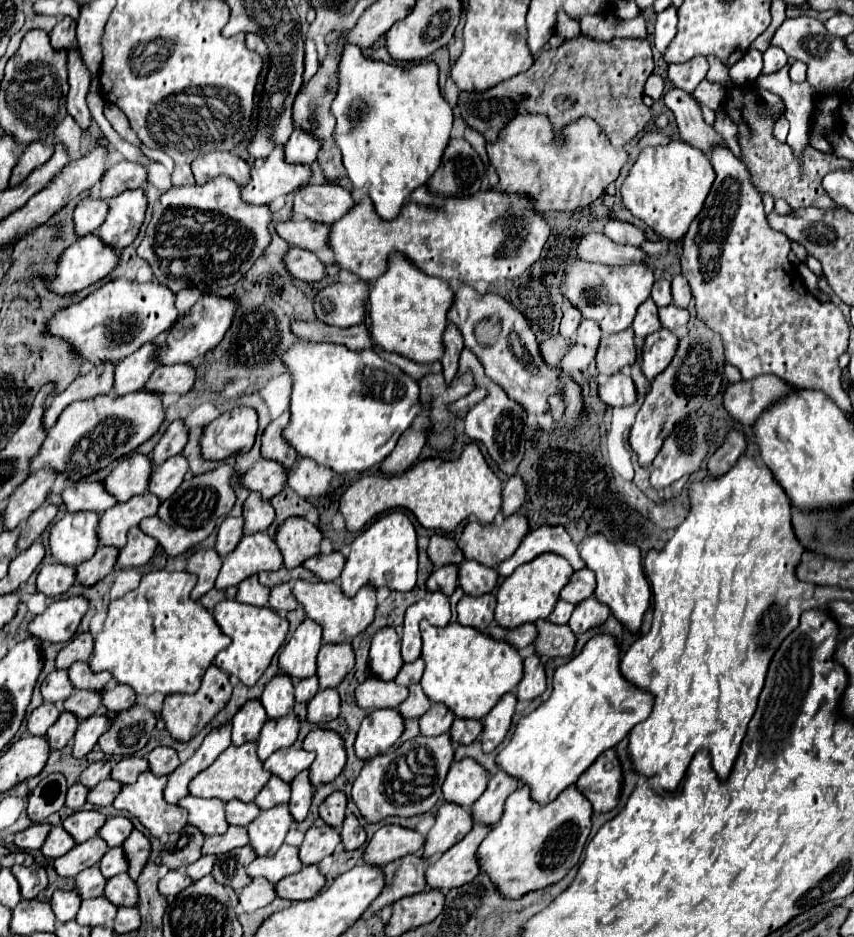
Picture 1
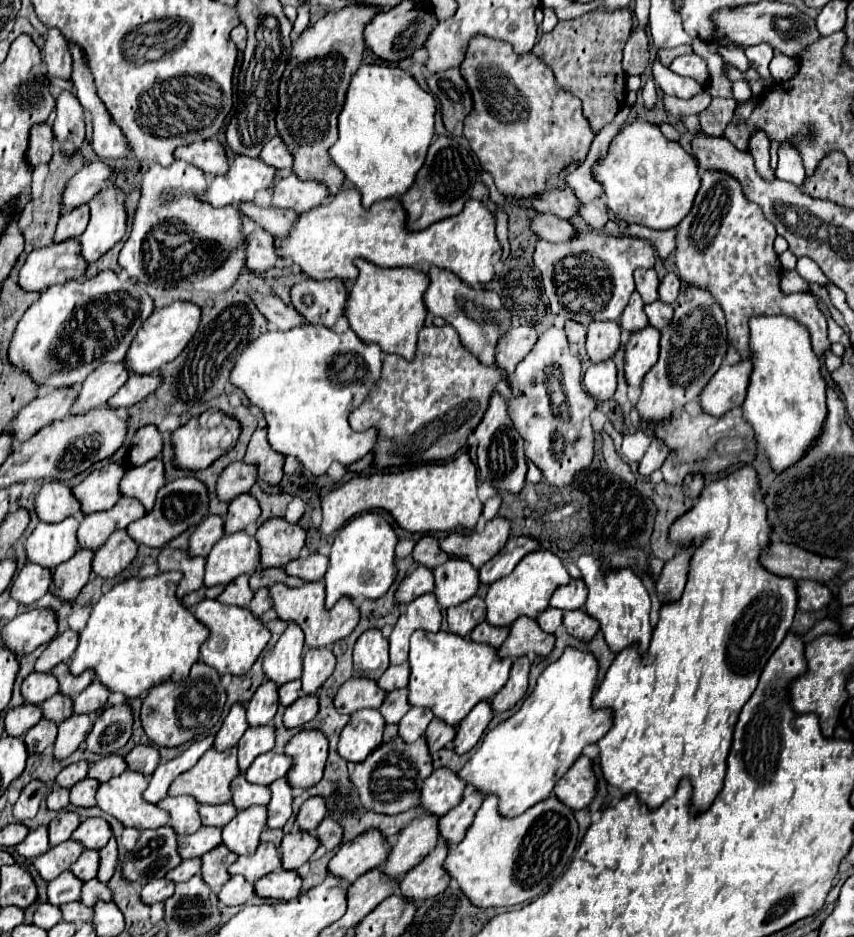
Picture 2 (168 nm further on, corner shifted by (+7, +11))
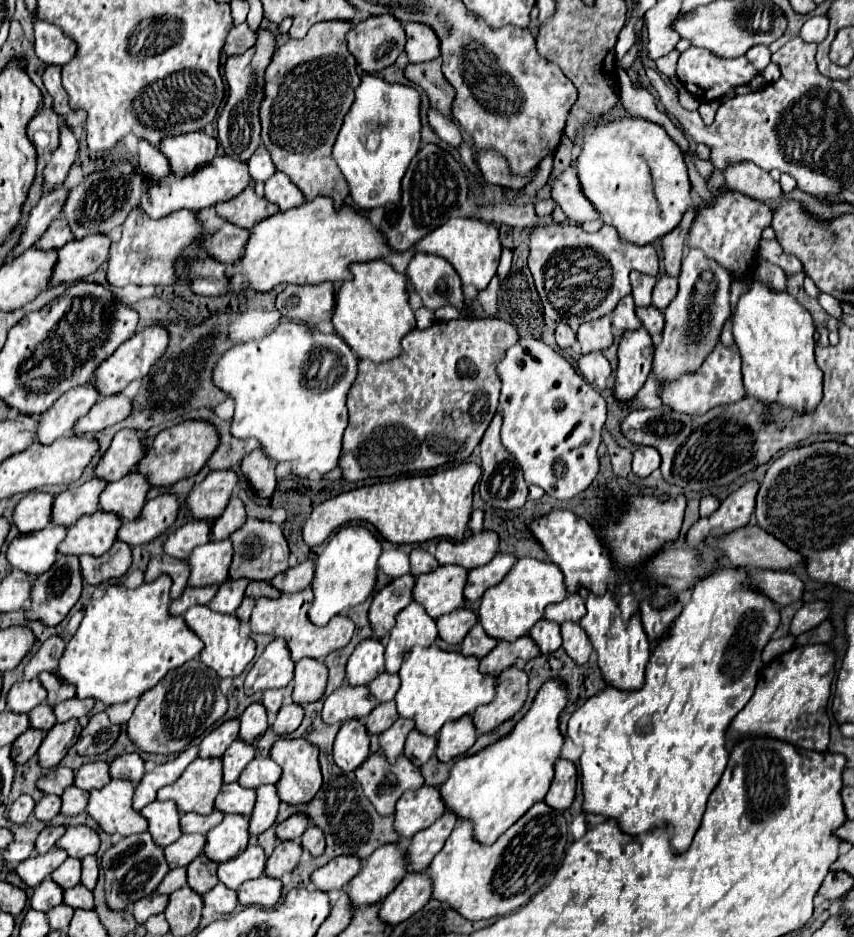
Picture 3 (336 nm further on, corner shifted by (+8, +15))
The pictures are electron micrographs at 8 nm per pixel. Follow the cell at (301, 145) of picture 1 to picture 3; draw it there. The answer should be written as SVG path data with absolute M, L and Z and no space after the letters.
M261 146L257 148L257 152L253 152L253 156L247 164L249 164L249 174L255 182L265 182L277 172L269 152L265 152L265 148L261 148Z

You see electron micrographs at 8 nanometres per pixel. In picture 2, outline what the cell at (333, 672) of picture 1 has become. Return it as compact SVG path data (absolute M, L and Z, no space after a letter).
M310 648L302 662L302 692L316 694L316 690L328 680L334 670L336 658L328 648Z

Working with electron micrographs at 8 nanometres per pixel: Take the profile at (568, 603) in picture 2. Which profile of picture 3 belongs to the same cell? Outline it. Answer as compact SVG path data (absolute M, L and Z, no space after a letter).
M573 592L573 596L567 594L567 598L561 604L549 604L549 608L545 608L545 618L555 620L559 624L567 620L579 622L583 616L585 616L585 602L577 592Z

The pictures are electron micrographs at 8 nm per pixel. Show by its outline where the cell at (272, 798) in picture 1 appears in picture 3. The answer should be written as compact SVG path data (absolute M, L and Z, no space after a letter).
M237 782L223 784L215 808L225 814L249 814L253 812L253 796L257 796L253 788L241 788Z

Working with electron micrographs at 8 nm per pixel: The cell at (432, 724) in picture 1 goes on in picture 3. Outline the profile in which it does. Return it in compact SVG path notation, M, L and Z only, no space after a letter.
M397 720L389 730L385 730L381 736L379 736L379 742L381 742L381 750L383 754L387 756L387 760L393 764L393 760L403 752L405 748L405 740L407 740L407 734L413 730L413 720Z

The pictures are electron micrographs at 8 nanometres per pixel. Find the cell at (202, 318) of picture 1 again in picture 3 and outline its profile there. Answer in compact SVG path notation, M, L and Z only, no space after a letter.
M153 324L153 326L147 326L141 332L135 332L129 340L125 340L125 344L121 344L121 348L117 348L95 370L95 380L97 380L97 388L99 388L101 396L109 396L109 394L123 392L129 382L145 378L149 374L151 366L165 354L165 348L167 346L169 346L169 332L161 324Z

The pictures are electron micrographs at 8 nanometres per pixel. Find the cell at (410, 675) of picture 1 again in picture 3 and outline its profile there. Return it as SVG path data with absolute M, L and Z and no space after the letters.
M383 672L383 674L379 674L379 676L369 684L369 690L371 690L371 694L375 696L377 702L387 702L387 700L393 700L393 698L395 698L399 684L401 684L399 674Z

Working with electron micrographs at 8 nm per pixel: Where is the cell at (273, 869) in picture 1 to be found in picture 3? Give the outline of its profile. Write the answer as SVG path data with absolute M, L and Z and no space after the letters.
M247 846L247 850L229 862L219 864L217 876L229 888L239 888L243 882L253 880L265 872L265 852L261 846Z

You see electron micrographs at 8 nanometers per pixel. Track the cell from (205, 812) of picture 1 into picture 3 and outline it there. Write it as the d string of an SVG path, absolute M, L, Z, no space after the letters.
M151 802L147 804L141 814L147 818L149 822L149 832L153 836L153 840L159 846L169 846L171 842L175 842L183 832L181 832L181 824L179 824L179 812L177 806L173 802Z

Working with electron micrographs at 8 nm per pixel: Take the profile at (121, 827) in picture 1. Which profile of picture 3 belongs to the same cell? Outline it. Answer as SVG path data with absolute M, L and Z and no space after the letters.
M69 826L67 832L57 840L57 848L65 848L73 858L85 858L99 850L99 834L89 826Z

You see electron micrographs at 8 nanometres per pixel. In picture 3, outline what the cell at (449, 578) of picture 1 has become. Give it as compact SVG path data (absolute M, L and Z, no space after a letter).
M405 574L391 580L383 590L375 594L369 608L369 620L377 638L381 638L385 630L391 630L397 612L401 612L409 602L413 602L413 584L413 574Z

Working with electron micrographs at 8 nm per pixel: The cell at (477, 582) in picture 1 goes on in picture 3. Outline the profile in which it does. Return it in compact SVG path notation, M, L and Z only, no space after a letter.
M439 566L437 570L433 572L427 572L425 576L419 576L417 578L417 584L413 588L413 598L425 606L427 614L433 616L433 618L439 618L443 614L449 614L453 610L457 610L459 606L465 604L465 596L463 596L463 590L465 590L465 580L467 580L467 570L461 568L461 566Z

